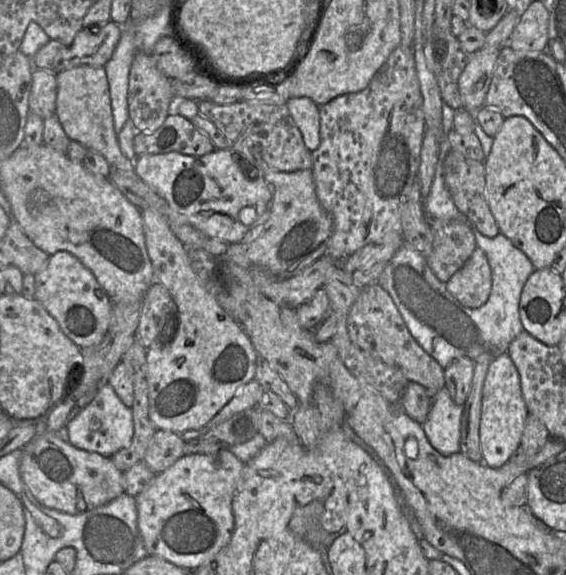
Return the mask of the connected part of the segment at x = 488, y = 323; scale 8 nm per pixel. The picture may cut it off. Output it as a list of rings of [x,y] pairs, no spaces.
[[[448,133],[442,134],[438,160],[434,170],[430,193],[424,201],[428,218],[456,220],[467,224],[475,237],[476,245],[484,251],[492,278],[488,300],[478,308],[468,308],[454,298],[427,264],[420,251],[403,244],[384,267],[377,281],[392,297],[411,335],[423,350],[445,369],[454,359],[468,357],[475,361],[483,353],[497,357],[508,351],[510,343],[524,330],[519,317],[522,289],[535,270],[529,258],[502,233],[489,238],[455,206],[446,187],[443,175],[444,160],[451,150]]]

